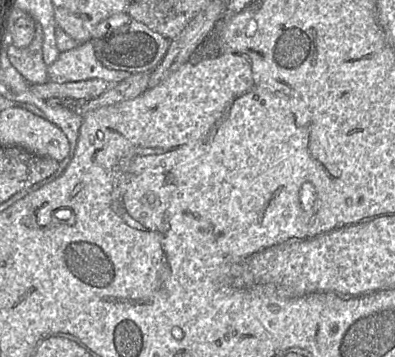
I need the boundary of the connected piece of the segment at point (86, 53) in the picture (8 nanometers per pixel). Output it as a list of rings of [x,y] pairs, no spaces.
[[[57,25],[55,39],[60,54],[56,61],[47,67],[51,82],[61,84],[102,79],[119,83],[132,75],[126,71],[106,68],[97,59],[92,41],[78,44]]]

